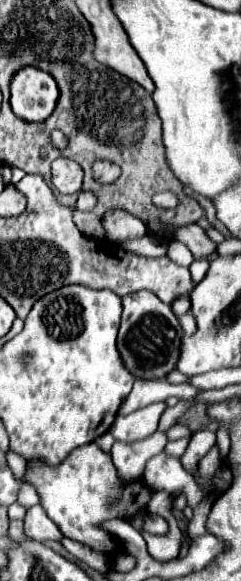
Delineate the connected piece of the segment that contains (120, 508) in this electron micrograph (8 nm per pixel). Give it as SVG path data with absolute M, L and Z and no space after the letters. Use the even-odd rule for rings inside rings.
M87 444L83 448L77 448L59 466L47 466L45 462L39 462L39 460L27 462L25 482L37 490L37 494L41 498L41 506L45 508L49 518L57 522L63 536L79 540L95 550L105 548L99 552L109 552L109 550L113 552L117 548L117 542L105 530L101 530L97 524L107 518L131 520L141 508L147 506L147 502L153 494L141 482L121 484L121 480L117 478L117 470L111 462L111 456L101 452L97 448L97 444ZM113 498L119 498L119 504L109 508Z

